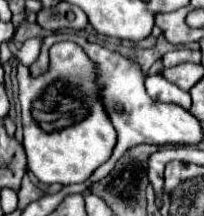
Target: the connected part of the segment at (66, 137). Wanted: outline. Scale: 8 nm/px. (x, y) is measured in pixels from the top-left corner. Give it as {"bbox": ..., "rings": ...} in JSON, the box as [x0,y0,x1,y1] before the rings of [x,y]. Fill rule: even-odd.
{"bbox":[17,42,117,184],"rings":[[[57,42],[51,46],[51,64],[49,70],[37,78],[29,74],[29,68],[19,64],[17,66],[17,80],[19,80],[19,102],[23,104],[23,146],[27,152],[29,170],[37,176],[43,184],[77,184],[85,182],[97,166],[109,160],[113,146],[117,142],[117,132],[111,126],[109,116],[103,110],[99,86],[95,84],[95,64],[87,58],[75,42]]]}

